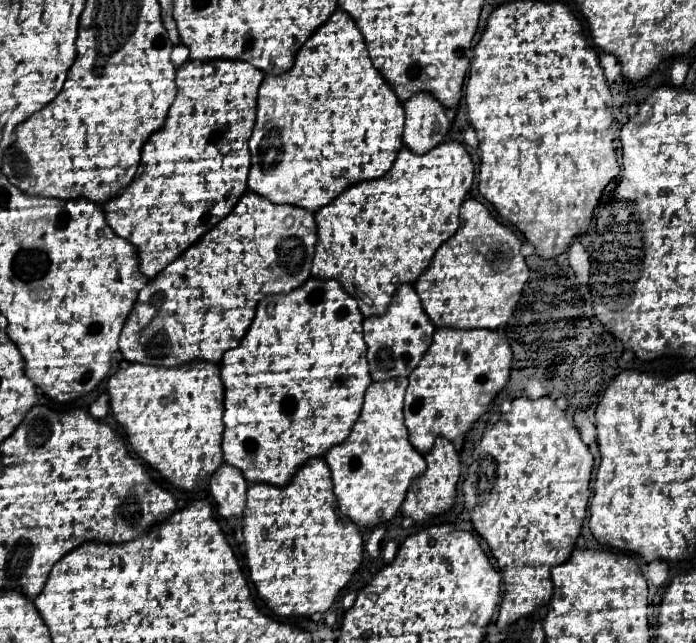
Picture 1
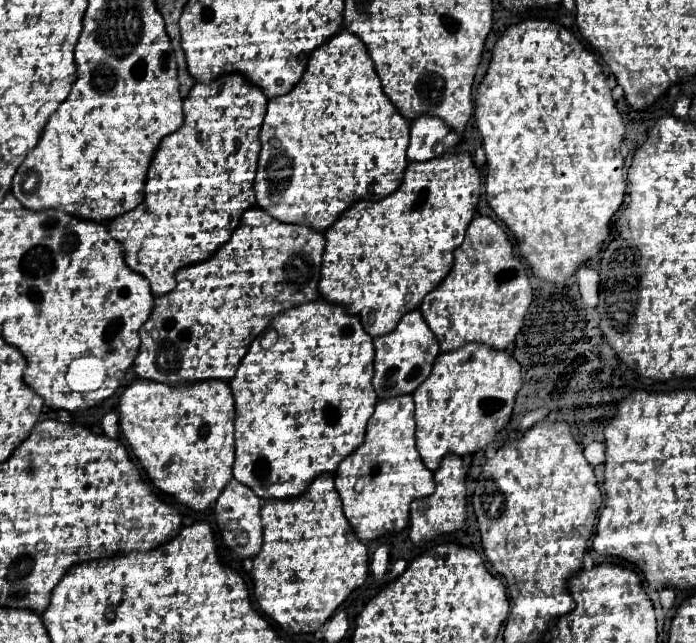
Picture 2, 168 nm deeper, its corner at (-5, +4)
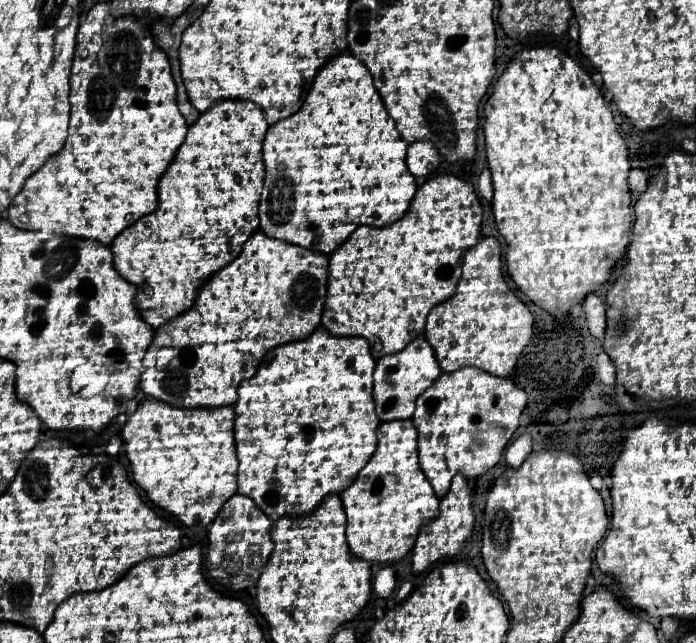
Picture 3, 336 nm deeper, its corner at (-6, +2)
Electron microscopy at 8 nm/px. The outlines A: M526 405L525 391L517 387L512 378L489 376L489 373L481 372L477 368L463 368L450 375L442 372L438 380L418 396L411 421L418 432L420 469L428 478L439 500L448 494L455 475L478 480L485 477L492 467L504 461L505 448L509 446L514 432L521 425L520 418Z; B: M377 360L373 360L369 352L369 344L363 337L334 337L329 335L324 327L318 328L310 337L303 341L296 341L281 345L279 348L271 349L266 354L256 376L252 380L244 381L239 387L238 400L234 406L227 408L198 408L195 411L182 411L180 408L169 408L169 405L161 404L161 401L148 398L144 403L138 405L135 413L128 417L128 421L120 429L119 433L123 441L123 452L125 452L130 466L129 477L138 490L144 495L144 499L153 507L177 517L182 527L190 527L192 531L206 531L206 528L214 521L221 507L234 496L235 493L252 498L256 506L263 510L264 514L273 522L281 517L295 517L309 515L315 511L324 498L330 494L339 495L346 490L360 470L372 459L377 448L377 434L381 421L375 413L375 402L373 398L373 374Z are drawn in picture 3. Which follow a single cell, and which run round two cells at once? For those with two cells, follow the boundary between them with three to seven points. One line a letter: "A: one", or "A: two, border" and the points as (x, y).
A: one
B: two, border (234, 406), (233, 434), (238, 461), (236, 472), (237, 492)

